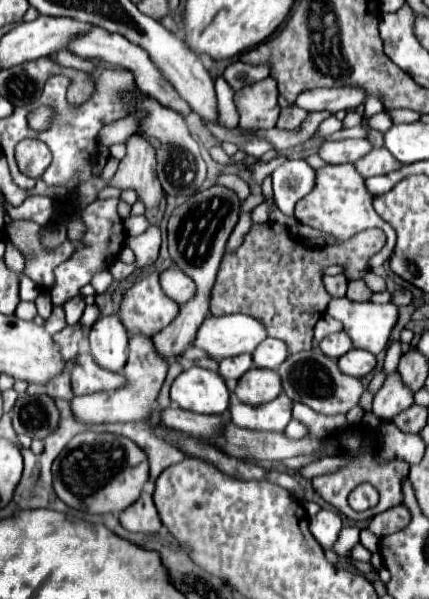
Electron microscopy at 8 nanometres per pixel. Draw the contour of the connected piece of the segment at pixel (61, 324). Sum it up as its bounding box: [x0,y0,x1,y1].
[45,306,67,334]

